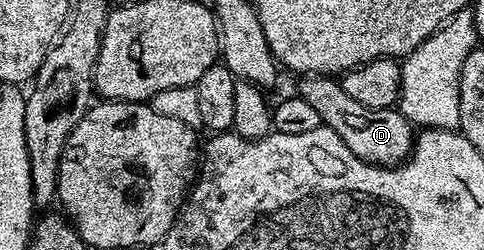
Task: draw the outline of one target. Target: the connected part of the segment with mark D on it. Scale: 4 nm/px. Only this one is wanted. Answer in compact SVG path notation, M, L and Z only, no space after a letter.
M303 75L298 78L298 96L305 99L321 115L326 128L337 131L337 135L361 159L370 165L394 167L403 164L415 148L416 130L404 113L394 109L370 109L361 107L357 99L345 95L342 84L331 75Z

